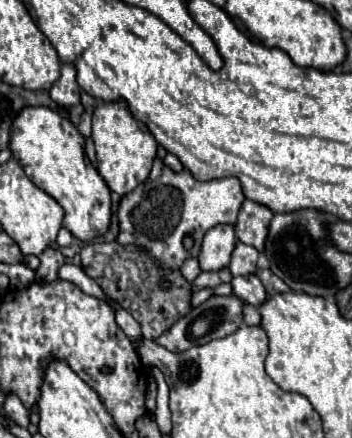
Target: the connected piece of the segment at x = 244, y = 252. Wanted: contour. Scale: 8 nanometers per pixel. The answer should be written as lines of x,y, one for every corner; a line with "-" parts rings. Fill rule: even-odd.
237,241
233,255
231,255
229,271
233,275
251,275
257,269
257,257
259,257
259,251
255,247

